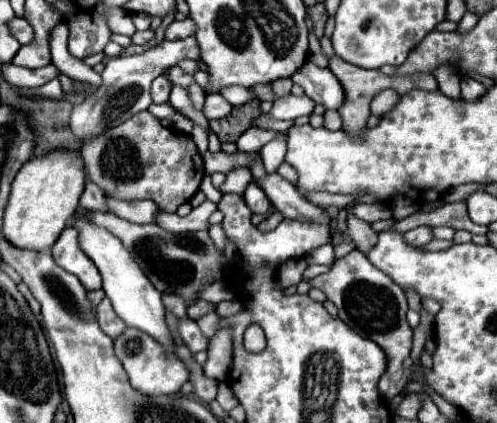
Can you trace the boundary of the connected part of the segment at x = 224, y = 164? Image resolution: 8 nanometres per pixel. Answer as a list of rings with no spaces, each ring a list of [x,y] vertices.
[[[223,151],[221,153],[205,153],[203,155],[203,167],[205,167],[205,173],[211,175],[215,171],[221,171],[221,173],[227,173],[231,171],[233,167],[237,165],[245,165],[249,167],[249,163],[257,157],[257,153],[235,153],[235,155],[225,155]]]

